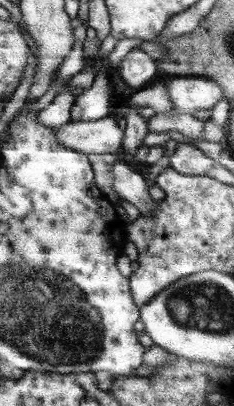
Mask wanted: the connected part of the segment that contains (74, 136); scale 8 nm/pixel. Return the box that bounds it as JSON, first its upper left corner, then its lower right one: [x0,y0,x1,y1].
[55,115,125,155]

